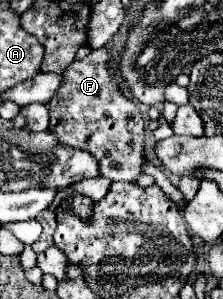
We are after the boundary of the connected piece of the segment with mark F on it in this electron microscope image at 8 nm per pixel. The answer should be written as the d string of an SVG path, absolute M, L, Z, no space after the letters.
M106 48L92 50L86 58L74 60L62 72L62 84L46 108L50 112L48 130L62 146L88 150L98 160L100 176L112 182L136 182L144 176L144 120L138 106L126 100L110 78Z

